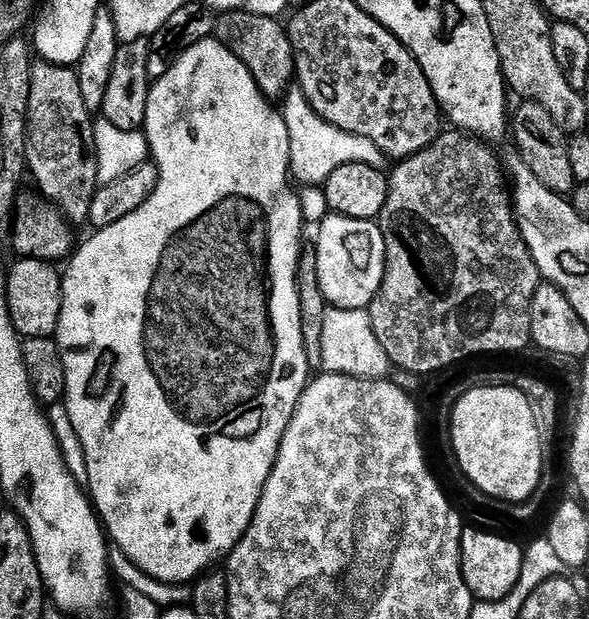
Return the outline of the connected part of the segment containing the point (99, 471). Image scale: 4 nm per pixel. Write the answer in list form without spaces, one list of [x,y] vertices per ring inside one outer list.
[[[210,38],[191,46],[186,52],[182,52],[170,63],[169,68],[163,74],[163,78],[152,81],[147,98],[147,118],[143,129],[145,138],[149,142],[152,163],[156,164],[161,177],[157,183],[157,189],[135,210],[135,214],[127,214],[127,218],[115,222],[115,226],[98,228],[92,234],[93,237],[85,245],[78,247],[72,253],[68,261],[69,269],[64,269],[61,282],[61,317],[57,327],[56,341],[61,348],[61,357],[65,367],[65,398],[64,406],[69,409],[71,424],[75,428],[75,434],[79,434],[79,442],[83,442],[85,447],[85,457],[87,458],[87,470],[89,478],[87,481],[87,490],[91,495],[91,502],[95,511],[107,533],[108,539],[139,566],[151,578],[159,578],[163,582],[172,584],[189,584],[202,575],[217,559],[228,557],[233,547],[245,537],[245,531],[249,528],[249,523],[253,520],[253,515],[257,509],[257,504],[261,501],[261,495],[265,489],[267,478],[273,469],[273,463],[277,461],[277,452],[281,448],[281,439],[291,422],[291,418],[297,409],[299,398],[305,393],[305,385],[311,379],[309,372],[309,356],[305,335],[301,329],[301,298],[299,286],[297,285],[298,269],[301,266],[301,256],[303,246],[301,246],[301,200],[297,197],[297,192],[292,188],[291,167],[289,165],[289,130],[285,125],[285,117],[280,111],[272,108],[274,106],[271,100],[261,92],[256,84],[255,78],[249,72],[247,66],[241,61],[235,53],[217,38]]]

